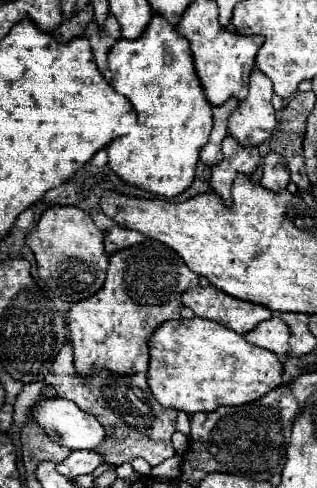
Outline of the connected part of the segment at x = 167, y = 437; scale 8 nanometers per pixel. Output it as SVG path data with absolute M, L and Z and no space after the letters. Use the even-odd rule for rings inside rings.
M69 340L63 344L61 352L57 354L49 374L45 376L45 384L55 386L61 398L73 400L81 410L87 410L99 418L105 428L111 428L109 440L94 448L101 454L107 464L119 466L123 462L131 462L133 458L141 456L151 466L161 464L163 460L175 454L171 444L171 434L175 432L177 410L161 406L147 386L145 374L111 374L109 370L93 370L91 376L81 376L73 364L73 346Z

